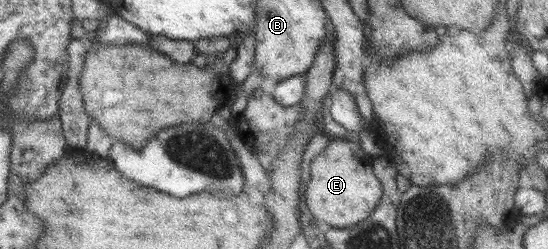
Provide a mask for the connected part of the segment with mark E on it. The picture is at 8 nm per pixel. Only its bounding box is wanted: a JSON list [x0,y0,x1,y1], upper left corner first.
[305,137,382,227]

